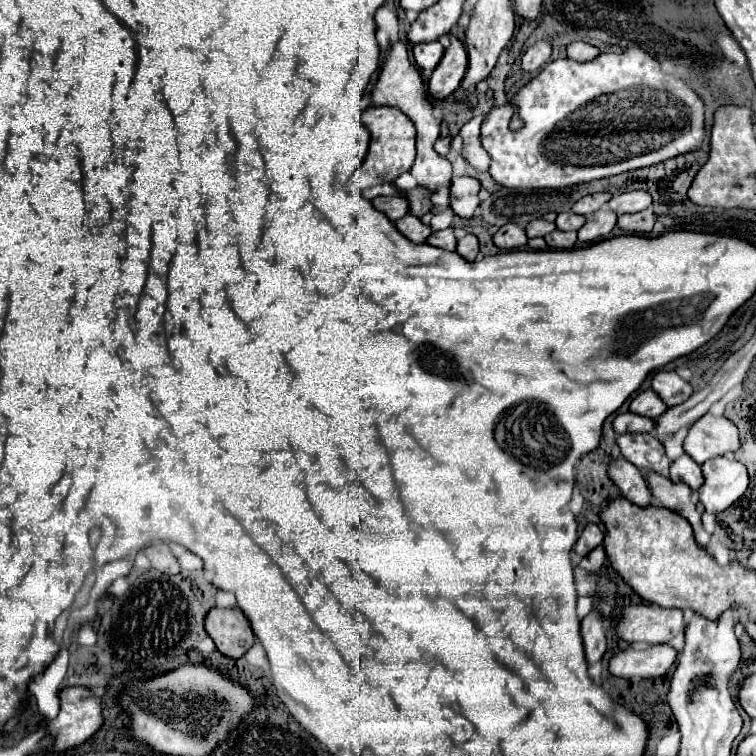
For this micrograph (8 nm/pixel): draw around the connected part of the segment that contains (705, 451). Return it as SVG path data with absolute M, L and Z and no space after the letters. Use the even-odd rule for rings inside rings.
M707 413L693 423L683 441L683 449L691 459L695 459L695 463L703 465L707 459L737 451L739 431L727 417Z

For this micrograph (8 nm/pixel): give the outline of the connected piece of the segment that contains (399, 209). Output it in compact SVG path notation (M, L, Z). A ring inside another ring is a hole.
M389 195L389 197L375 197L371 201L381 213L385 213L391 221L397 221L401 219L403 215L409 213L409 205L407 205L407 199L401 197L401 195Z

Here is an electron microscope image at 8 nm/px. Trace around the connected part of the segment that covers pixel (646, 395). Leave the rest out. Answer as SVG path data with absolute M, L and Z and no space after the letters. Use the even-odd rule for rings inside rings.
M641 391L633 401L631 401L631 407L629 407L633 413L637 415L643 415L643 417L651 417L651 419L657 419L661 417L665 411L667 411L667 405L659 399L659 395L655 395L655 391Z

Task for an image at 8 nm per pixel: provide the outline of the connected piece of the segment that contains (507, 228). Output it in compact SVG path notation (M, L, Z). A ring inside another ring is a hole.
M507 223L493 235L493 243L499 249L519 249L527 245L527 235L515 223Z

